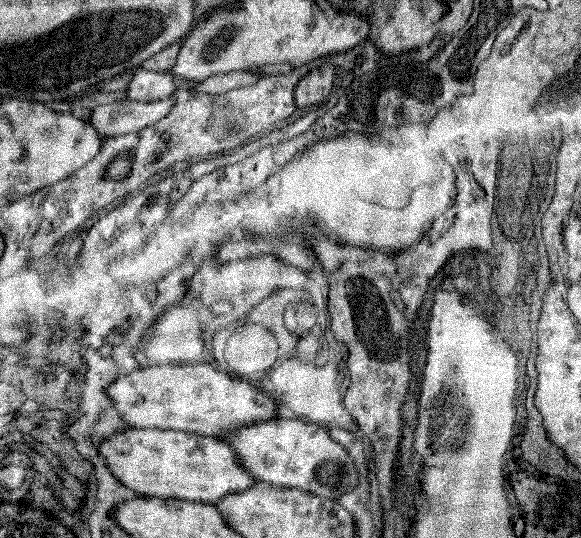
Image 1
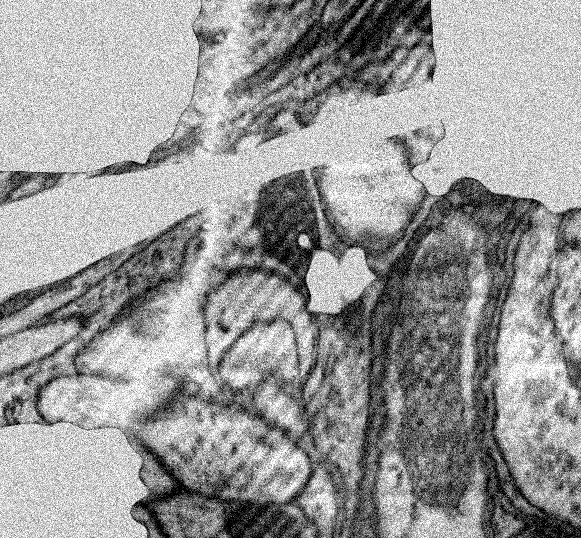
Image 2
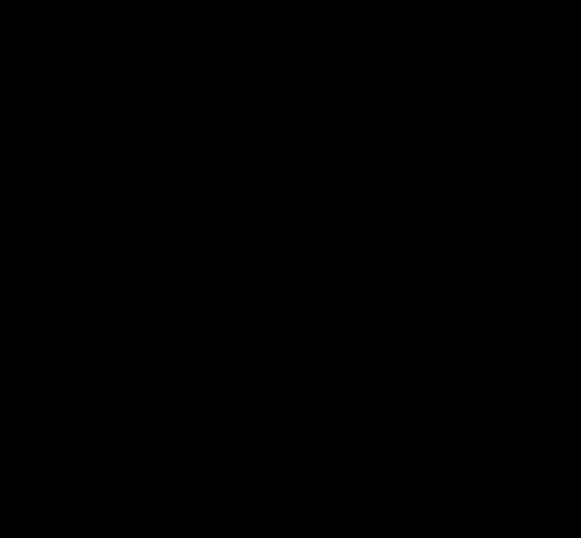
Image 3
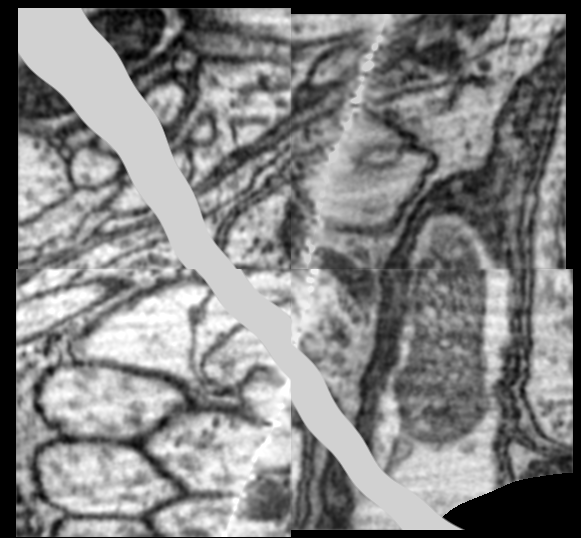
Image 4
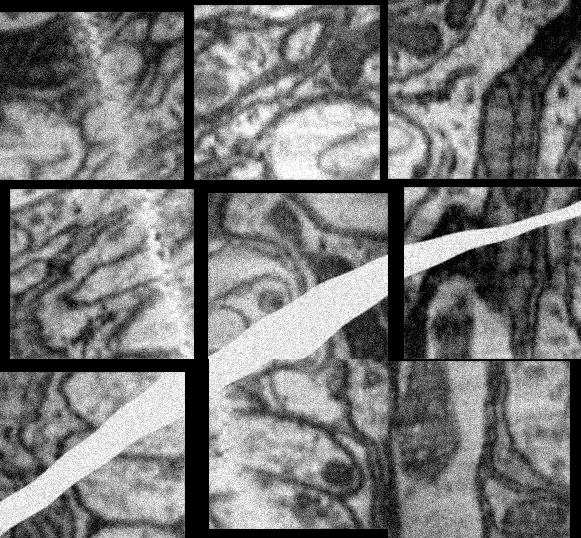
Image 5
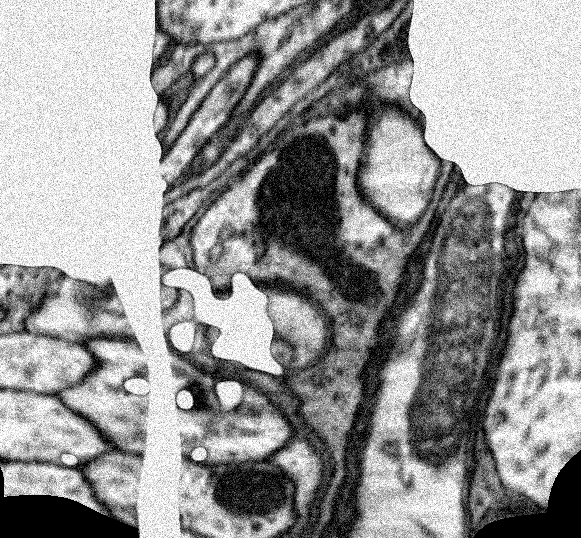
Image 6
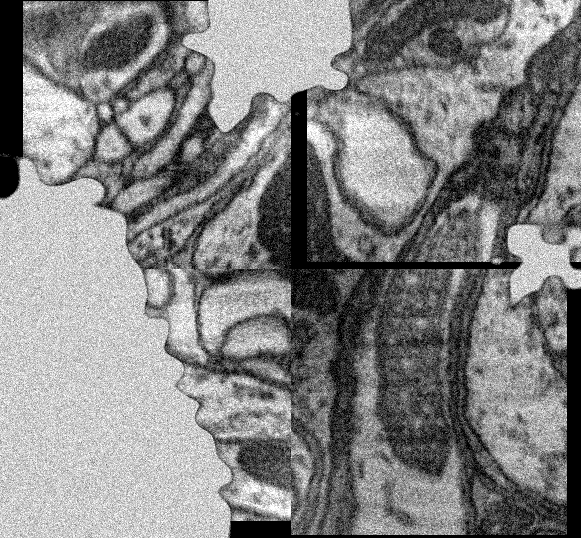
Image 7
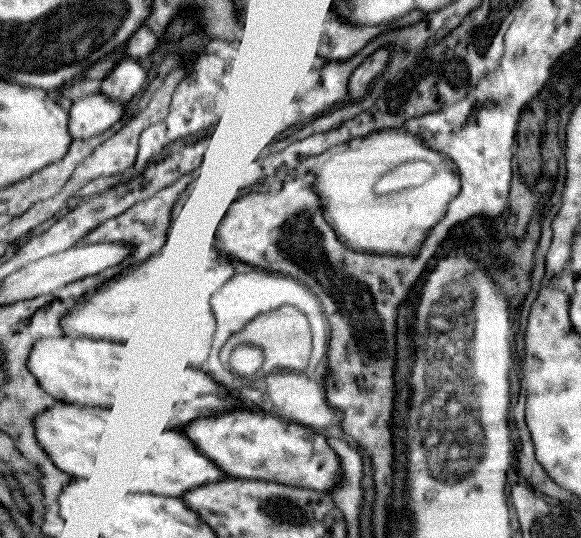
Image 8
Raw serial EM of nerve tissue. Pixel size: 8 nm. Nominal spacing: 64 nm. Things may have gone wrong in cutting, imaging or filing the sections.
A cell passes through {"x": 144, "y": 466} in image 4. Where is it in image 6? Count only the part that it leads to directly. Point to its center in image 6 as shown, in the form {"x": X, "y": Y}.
{"x": 15, "y": 426}

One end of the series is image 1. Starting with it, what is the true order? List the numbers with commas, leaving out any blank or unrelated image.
1, 5, 8, 4, 2, 7, 6

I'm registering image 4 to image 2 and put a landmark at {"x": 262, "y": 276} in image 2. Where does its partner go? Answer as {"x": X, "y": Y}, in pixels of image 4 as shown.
{"x": 280, "y": 270}

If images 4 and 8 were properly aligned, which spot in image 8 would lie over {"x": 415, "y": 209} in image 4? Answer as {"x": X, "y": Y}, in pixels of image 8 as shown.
{"x": 435, "y": 233}

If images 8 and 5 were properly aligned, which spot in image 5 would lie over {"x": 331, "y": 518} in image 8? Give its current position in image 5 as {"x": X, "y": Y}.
{"x": 331, "y": 513}

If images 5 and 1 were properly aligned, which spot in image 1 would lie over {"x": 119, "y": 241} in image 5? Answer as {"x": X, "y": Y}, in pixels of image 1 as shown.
{"x": 100, "y": 246}

